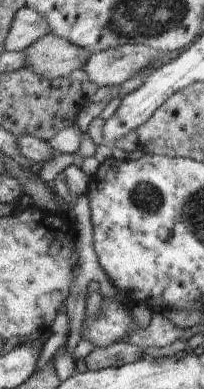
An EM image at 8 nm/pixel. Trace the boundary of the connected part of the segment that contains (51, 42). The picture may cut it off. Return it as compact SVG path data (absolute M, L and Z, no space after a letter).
M50 32L35 41L34 45L29 45L23 53L27 57L25 68L34 69L37 75L48 79L81 74L83 65L87 65L89 59L85 49Z

